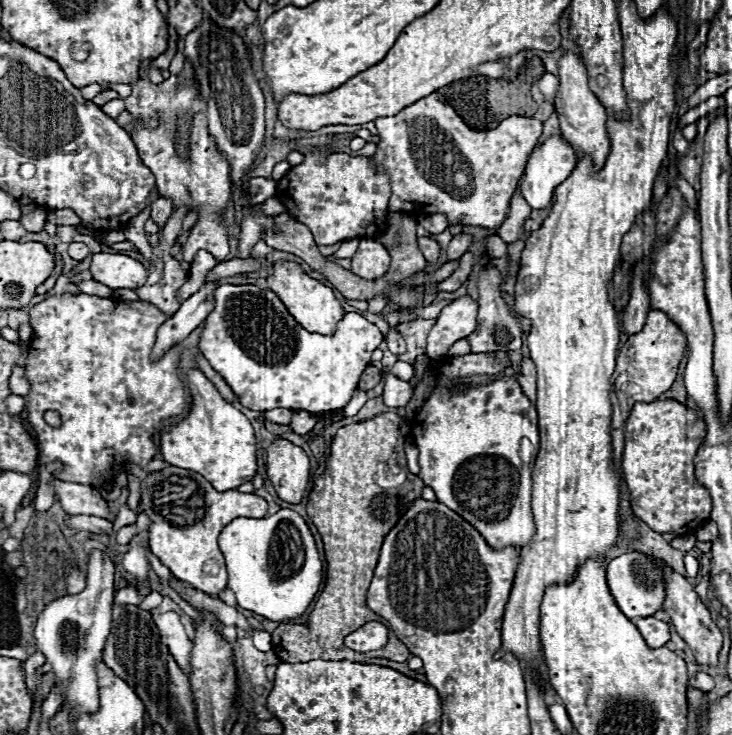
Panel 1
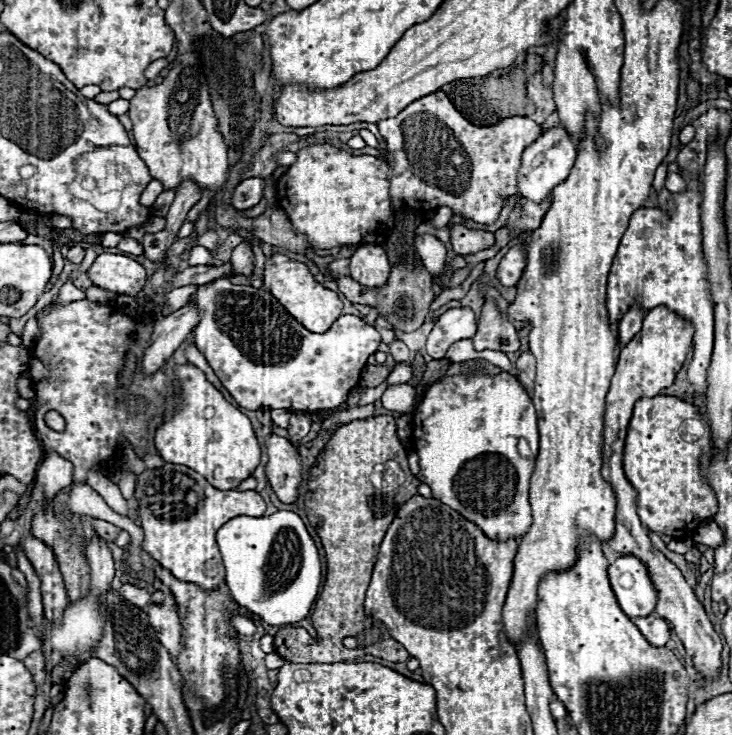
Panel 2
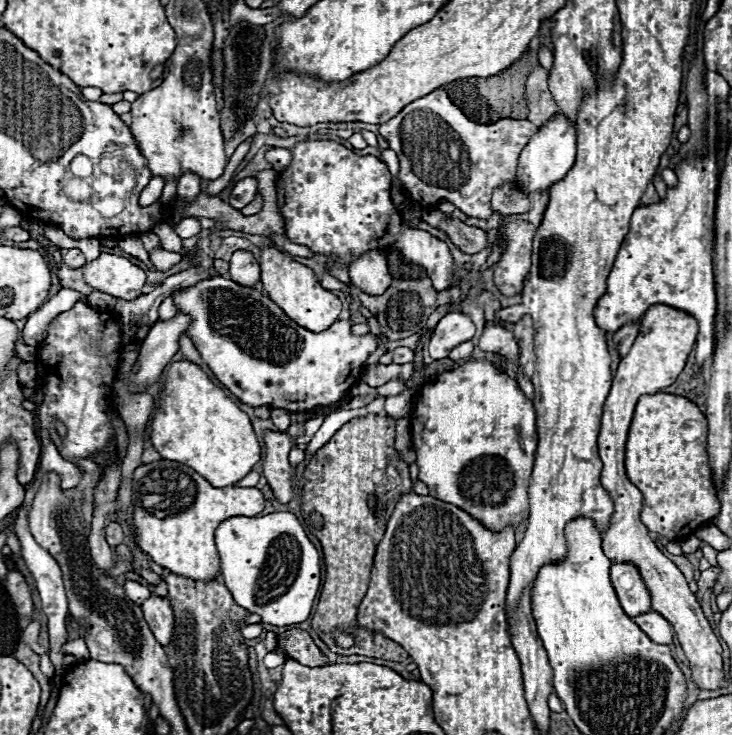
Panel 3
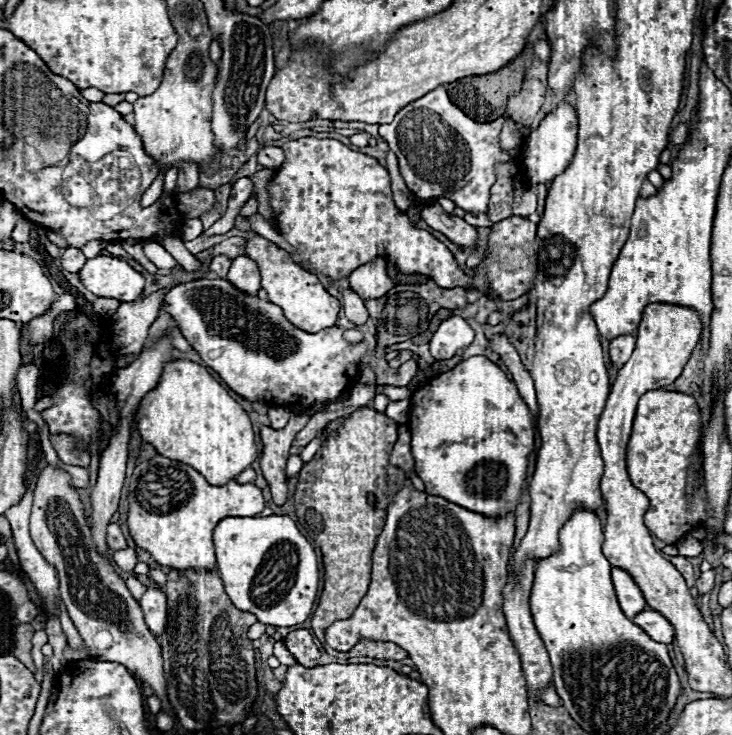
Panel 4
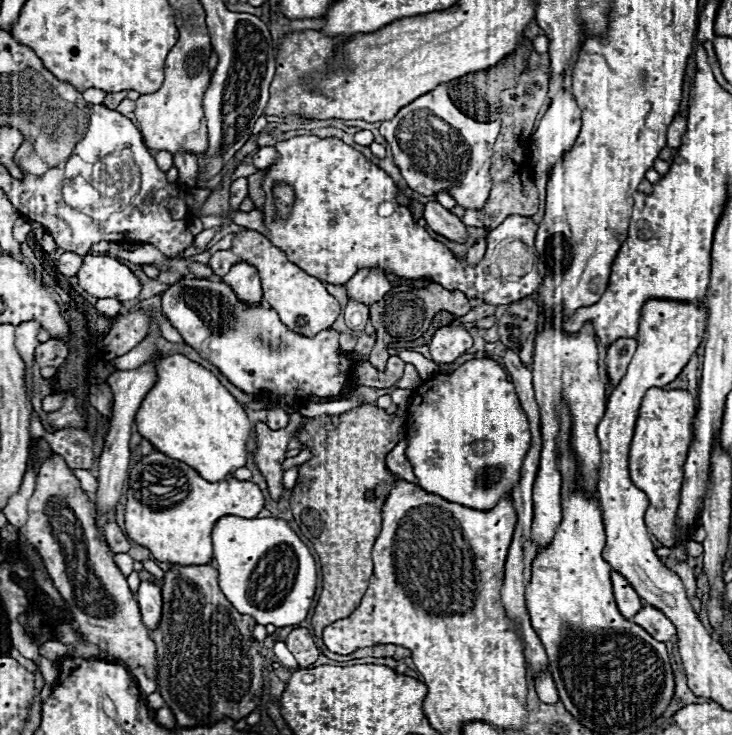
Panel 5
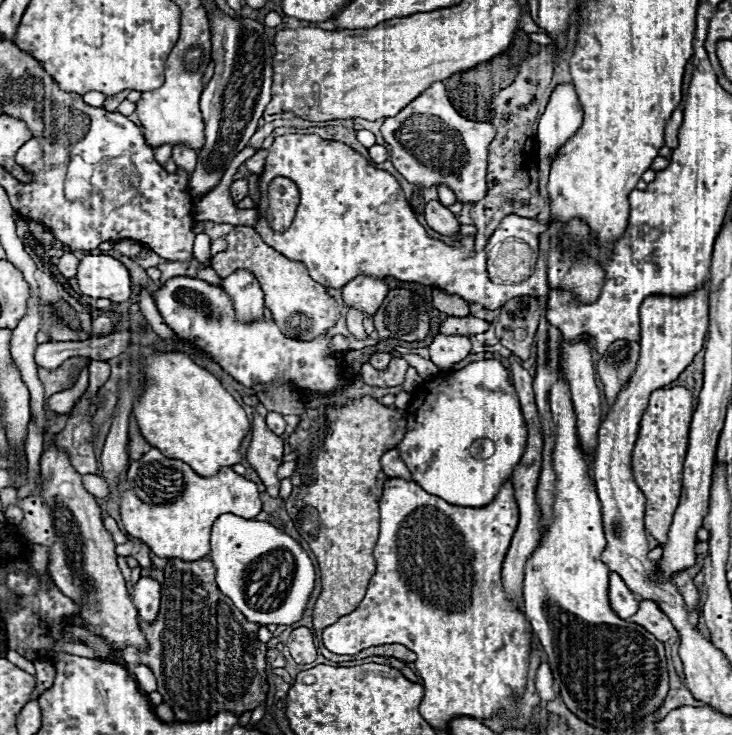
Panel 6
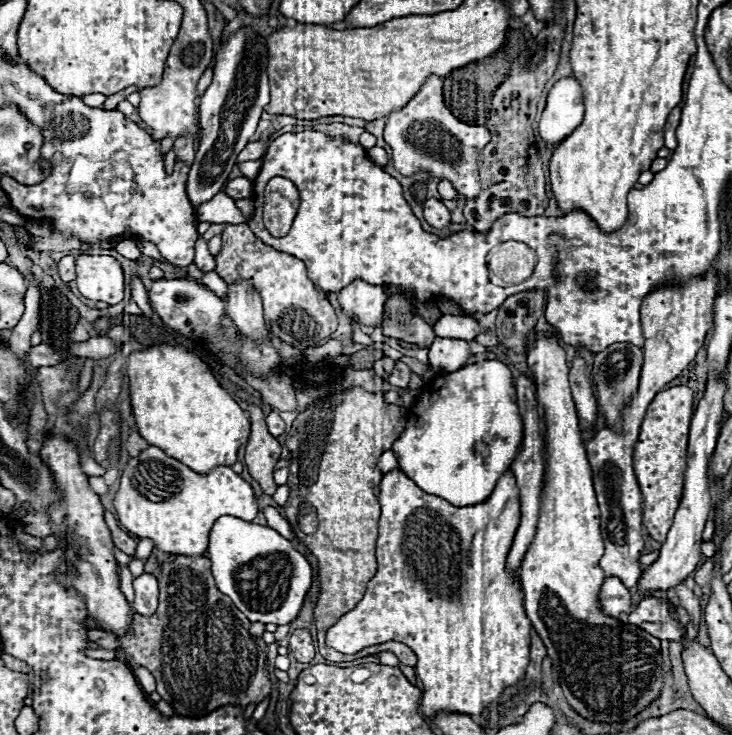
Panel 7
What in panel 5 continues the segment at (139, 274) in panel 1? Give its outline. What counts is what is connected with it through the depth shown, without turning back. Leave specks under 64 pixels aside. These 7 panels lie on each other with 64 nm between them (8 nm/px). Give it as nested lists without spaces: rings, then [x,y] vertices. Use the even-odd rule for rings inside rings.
[[[86,254],[76,276],[82,290],[96,298],[116,298],[126,302],[134,300],[142,290],[142,284],[132,270],[110,256]]]

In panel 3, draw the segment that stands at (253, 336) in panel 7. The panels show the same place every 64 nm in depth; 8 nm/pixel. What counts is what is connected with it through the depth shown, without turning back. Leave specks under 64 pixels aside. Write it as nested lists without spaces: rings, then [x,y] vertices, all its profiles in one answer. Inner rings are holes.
[[[234,252],[230,258],[230,280],[238,282],[240,286],[256,286],[260,280],[260,266],[251,252]]]

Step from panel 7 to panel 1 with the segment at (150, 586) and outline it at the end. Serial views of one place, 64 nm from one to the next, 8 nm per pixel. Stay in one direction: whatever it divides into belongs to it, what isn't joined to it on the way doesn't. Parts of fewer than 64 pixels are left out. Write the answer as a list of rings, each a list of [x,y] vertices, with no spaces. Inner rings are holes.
[[[154,612],[152,618],[160,630],[162,642],[170,648],[170,654],[174,656],[178,666],[182,670],[188,670],[188,656],[190,656],[192,644],[184,632],[184,624],[180,622],[180,616],[176,612],[164,612],[164,614]]]

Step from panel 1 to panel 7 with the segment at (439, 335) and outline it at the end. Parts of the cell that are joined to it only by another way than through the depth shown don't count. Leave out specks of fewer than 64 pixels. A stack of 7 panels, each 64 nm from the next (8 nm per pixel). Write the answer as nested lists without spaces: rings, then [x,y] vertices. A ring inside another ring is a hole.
[[[436,336],[430,346],[428,358],[430,358],[430,368],[434,372],[450,374],[450,372],[456,372],[456,370],[468,366],[470,348],[468,348],[468,342],[464,342],[464,340]]]

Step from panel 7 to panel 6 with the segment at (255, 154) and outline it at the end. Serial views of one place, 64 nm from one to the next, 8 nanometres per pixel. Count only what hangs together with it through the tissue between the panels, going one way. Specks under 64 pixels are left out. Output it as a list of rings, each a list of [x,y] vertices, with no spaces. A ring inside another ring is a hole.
[[[246,146],[242,152],[236,154],[236,158],[230,162],[230,168],[224,172],[218,188],[204,196],[196,208],[194,208],[194,218],[198,222],[218,222],[218,224],[232,224],[232,226],[254,226],[258,220],[258,210],[240,210],[234,206],[230,198],[230,185],[234,181],[233,175],[236,168],[252,158],[258,152],[254,146]]]

